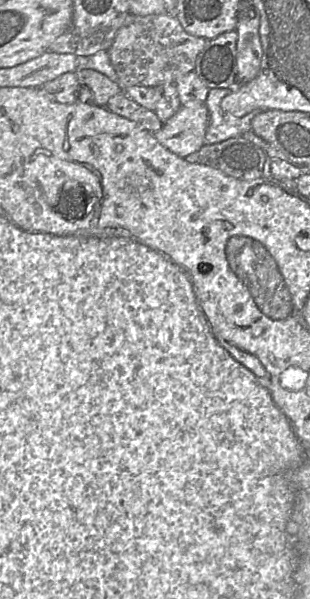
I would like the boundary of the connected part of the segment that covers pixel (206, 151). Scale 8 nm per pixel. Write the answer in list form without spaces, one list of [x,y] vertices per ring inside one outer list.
[[[239,136],[220,143],[204,144],[184,159],[218,169],[237,179],[254,180],[263,177],[268,156],[264,150]]]

